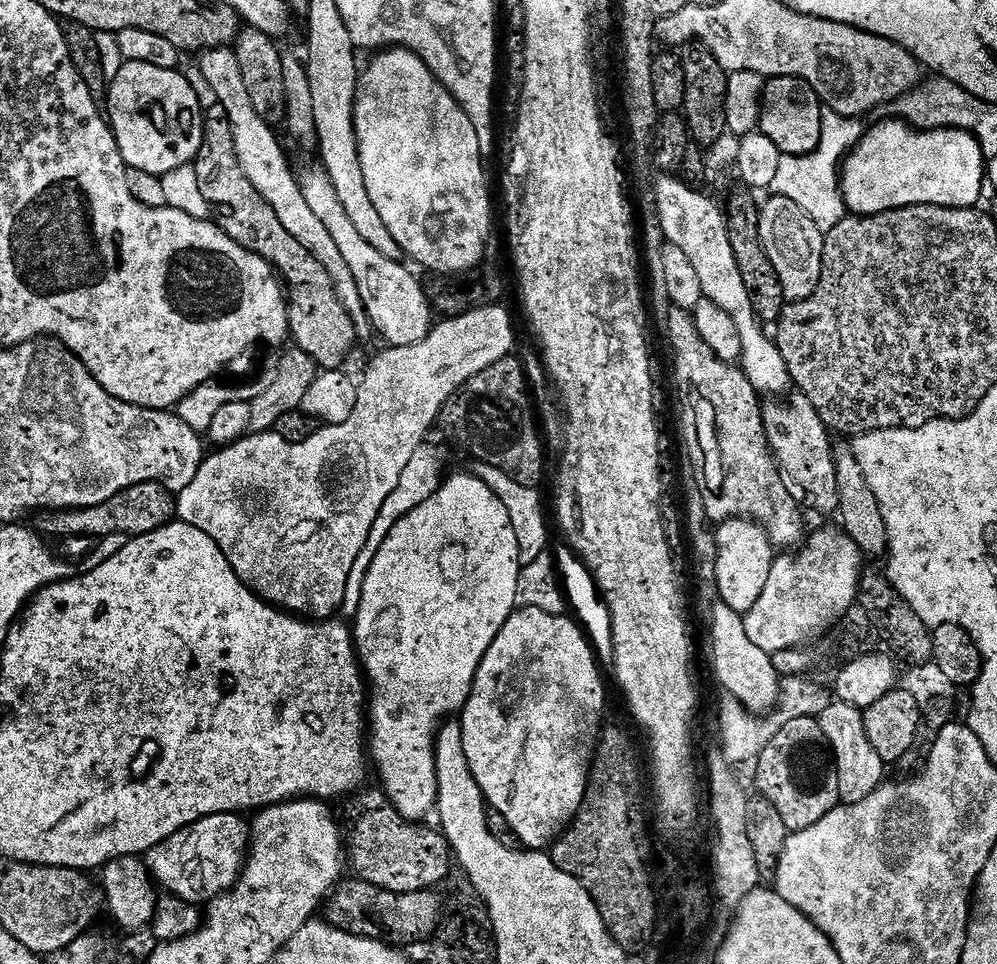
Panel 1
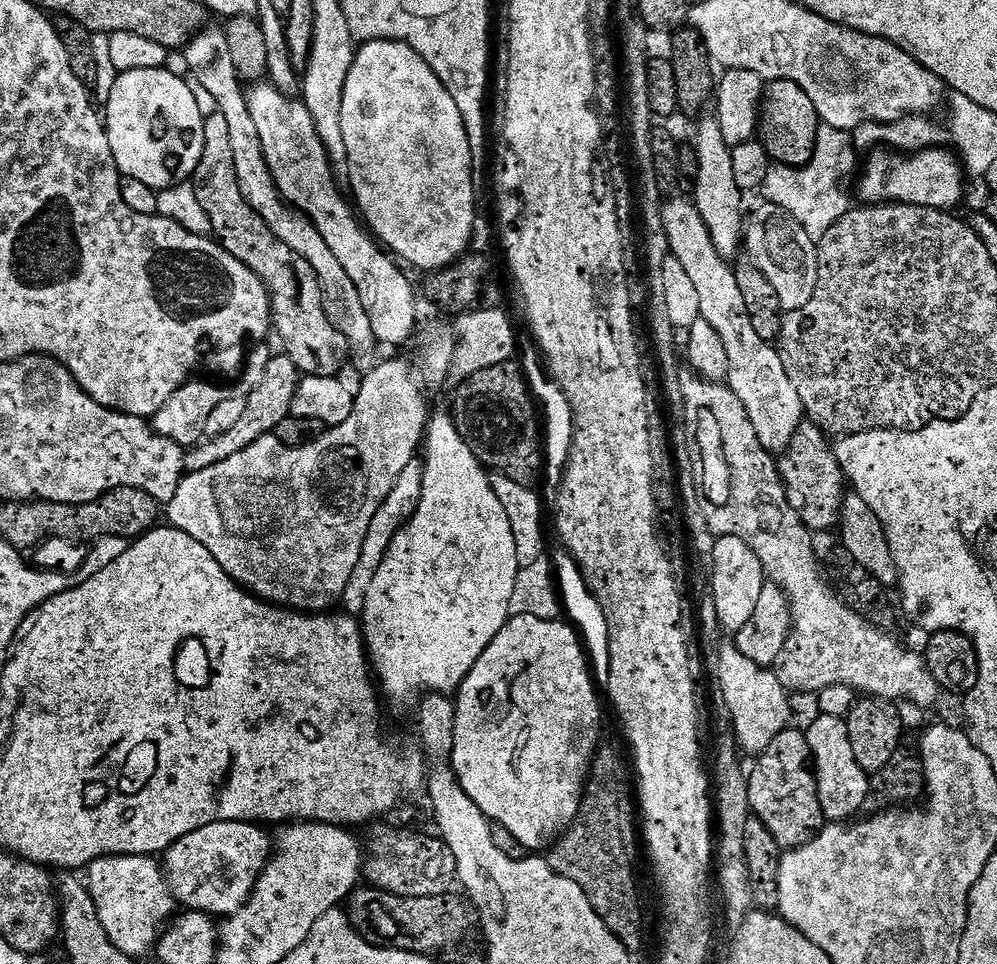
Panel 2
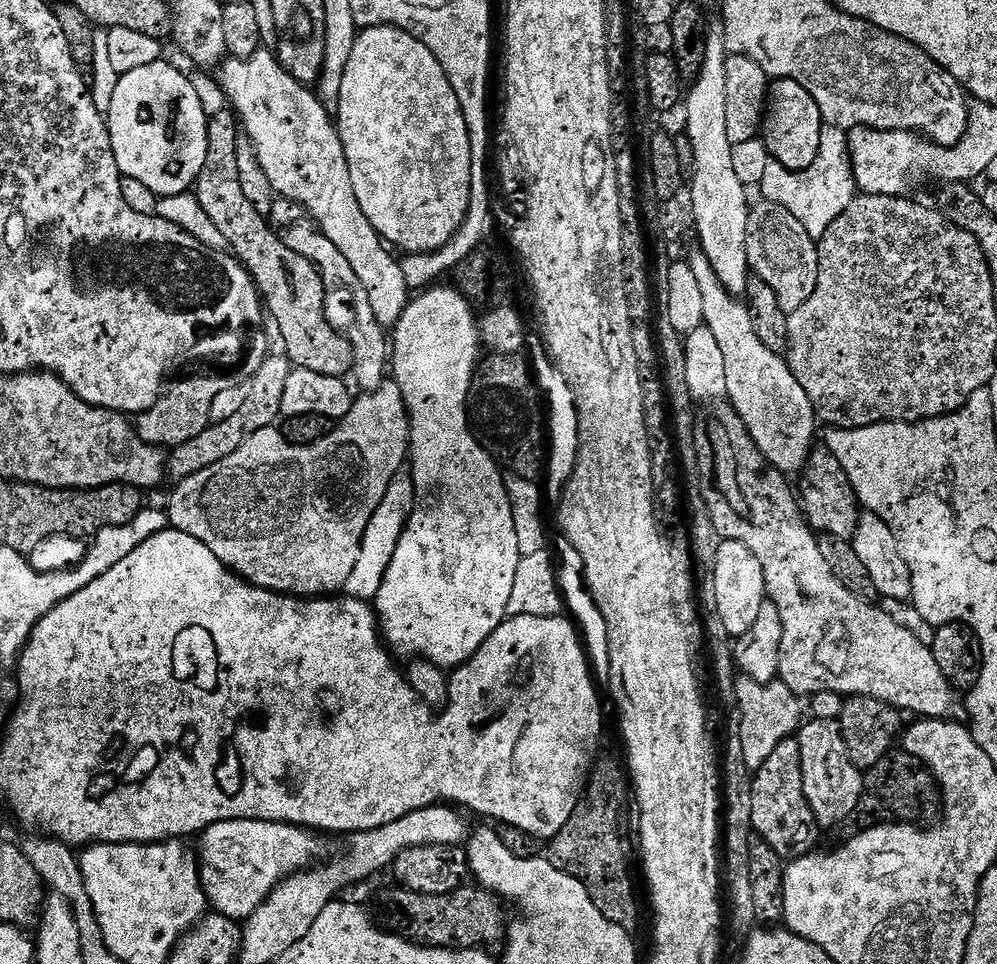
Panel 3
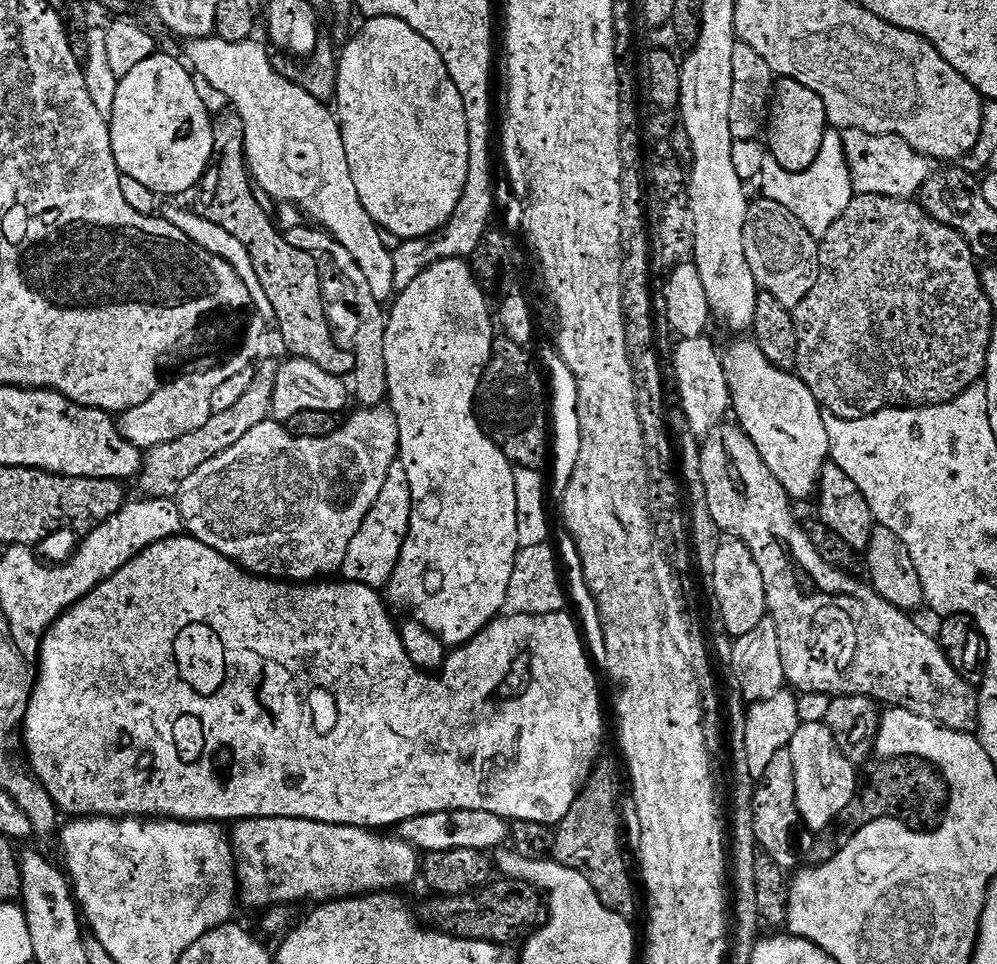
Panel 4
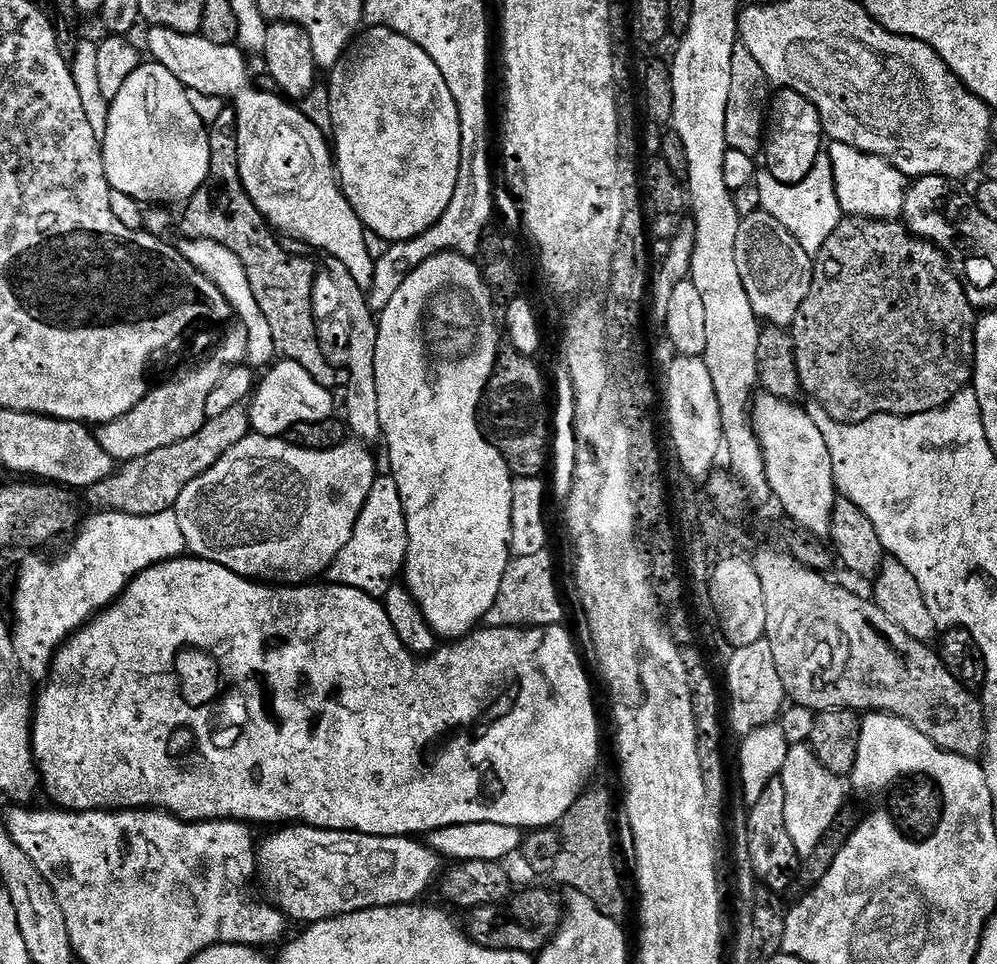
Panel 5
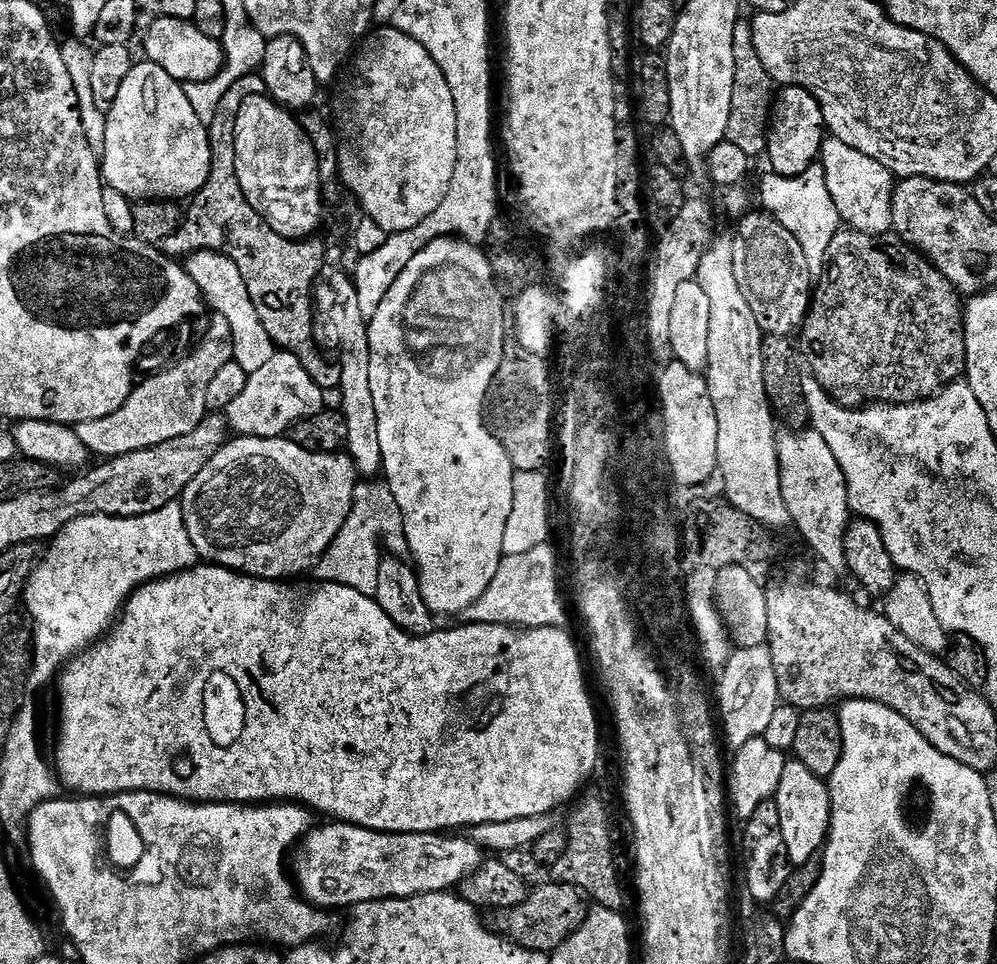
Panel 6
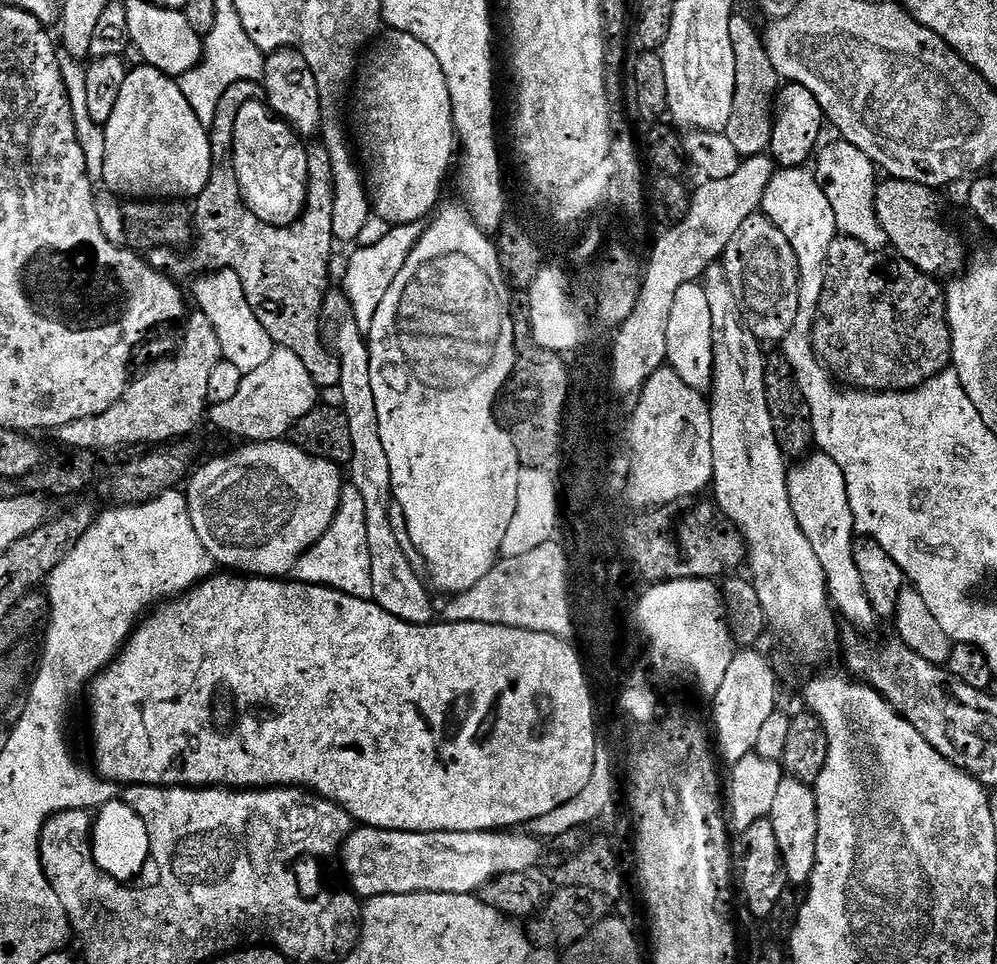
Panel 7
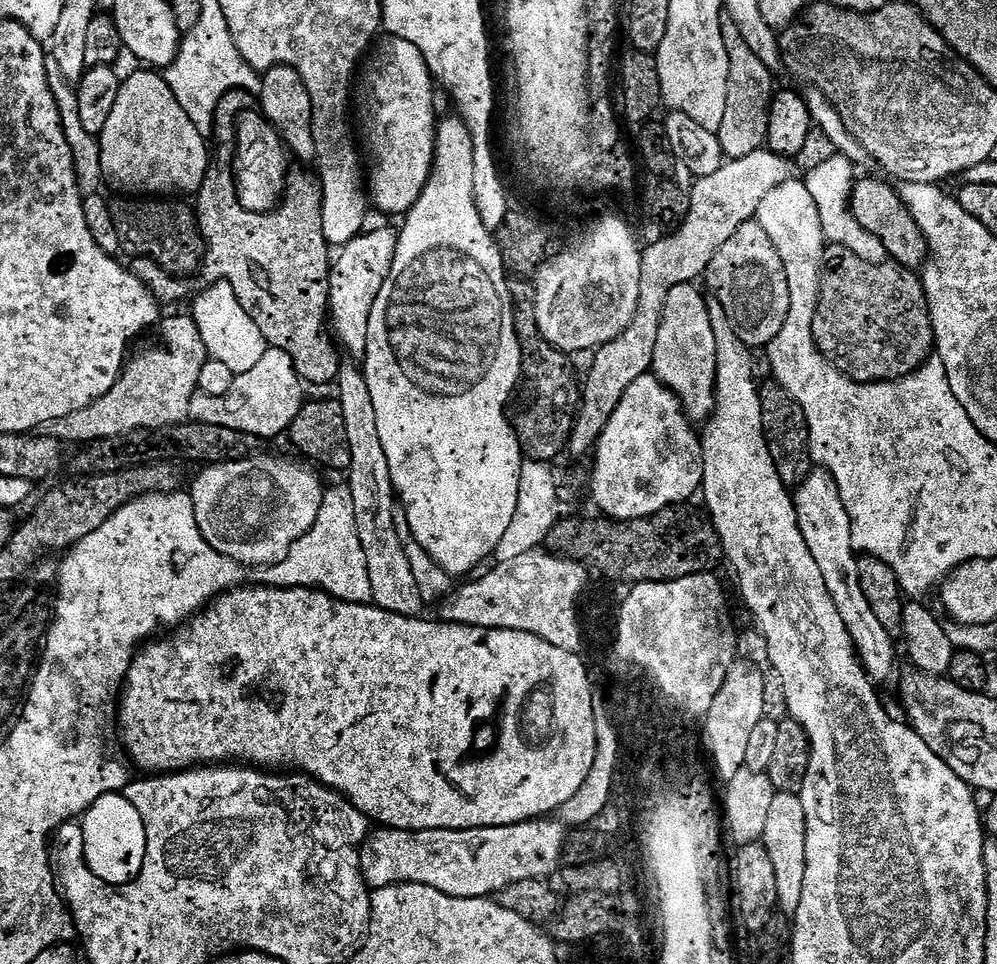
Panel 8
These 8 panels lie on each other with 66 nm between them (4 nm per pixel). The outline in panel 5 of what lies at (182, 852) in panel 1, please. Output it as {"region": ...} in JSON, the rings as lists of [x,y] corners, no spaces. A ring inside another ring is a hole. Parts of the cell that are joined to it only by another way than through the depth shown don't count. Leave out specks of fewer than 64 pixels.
{"region":[[[302,823],[281,828],[284,828],[281,832],[266,837],[259,845],[258,876],[261,881],[264,879],[265,886],[277,896],[275,899],[291,919],[293,916],[303,922],[315,922],[340,916],[343,912],[374,908],[377,904],[410,904],[419,901],[432,879],[434,884],[442,872],[441,857],[420,838],[371,836],[338,828],[313,828]]]}

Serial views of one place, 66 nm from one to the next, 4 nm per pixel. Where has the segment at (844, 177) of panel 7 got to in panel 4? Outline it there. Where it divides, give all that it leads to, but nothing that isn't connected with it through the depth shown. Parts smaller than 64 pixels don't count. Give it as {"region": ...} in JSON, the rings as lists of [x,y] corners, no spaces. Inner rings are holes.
{"region":[[[843,129],[844,157],[851,171],[853,191],[859,196],[888,197],[890,200],[912,200],[922,185],[935,175],[935,163],[894,138],[877,142],[860,130]]]}

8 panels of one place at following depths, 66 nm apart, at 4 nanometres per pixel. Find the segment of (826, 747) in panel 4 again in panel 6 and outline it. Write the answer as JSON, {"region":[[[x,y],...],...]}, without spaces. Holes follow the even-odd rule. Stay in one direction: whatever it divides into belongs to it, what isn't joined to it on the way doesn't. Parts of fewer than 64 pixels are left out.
{"region":[[[789,759],[774,797],[776,808],[780,811],[780,825],[788,858],[796,866],[810,863],[828,839],[828,828],[832,824],[832,793],[829,785],[820,780],[823,779],[803,760]]]}

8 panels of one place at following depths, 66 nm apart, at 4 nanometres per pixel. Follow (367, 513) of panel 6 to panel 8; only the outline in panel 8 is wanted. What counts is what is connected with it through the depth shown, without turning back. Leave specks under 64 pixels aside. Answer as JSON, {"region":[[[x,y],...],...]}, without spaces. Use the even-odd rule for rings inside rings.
{"region":[[[347,486],[329,487],[324,495],[324,509],[316,525],[288,552],[285,560],[259,569],[258,576],[259,583],[269,588],[315,588],[319,585],[323,591],[339,600],[351,604],[369,603],[372,600],[370,570],[358,538],[351,490]]]}

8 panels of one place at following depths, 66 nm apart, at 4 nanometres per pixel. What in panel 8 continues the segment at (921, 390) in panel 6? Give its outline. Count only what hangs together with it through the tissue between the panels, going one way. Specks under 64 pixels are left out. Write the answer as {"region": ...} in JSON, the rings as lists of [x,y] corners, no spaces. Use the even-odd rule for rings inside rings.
{"region":[[[851,254],[842,256],[832,269],[829,267],[823,273],[820,282],[815,323],[817,346],[823,346],[848,372],[864,380],[898,376],[908,369],[915,370],[929,346],[928,312],[925,311],[928,296],[924,292],[923,279],[903,264],[871,264]]]}

